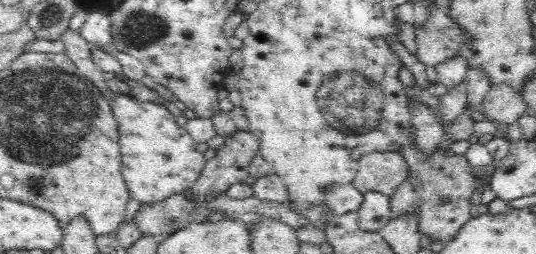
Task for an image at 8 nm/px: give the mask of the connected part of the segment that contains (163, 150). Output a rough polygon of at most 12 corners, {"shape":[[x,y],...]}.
{"shape":[[59,40],[111,103],[130,196],[154,204],[191,189],[207,160],[164,105],[109,89],[92,48]]}

